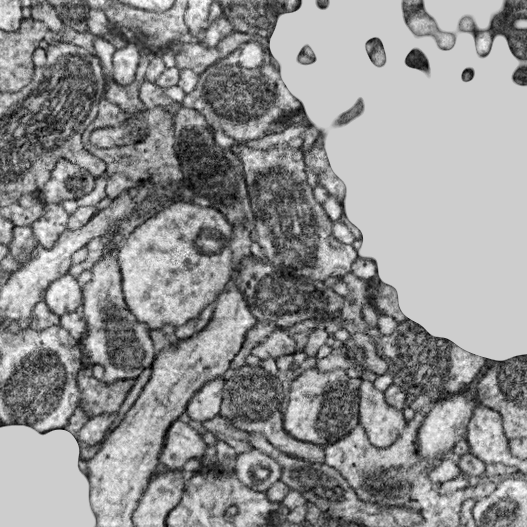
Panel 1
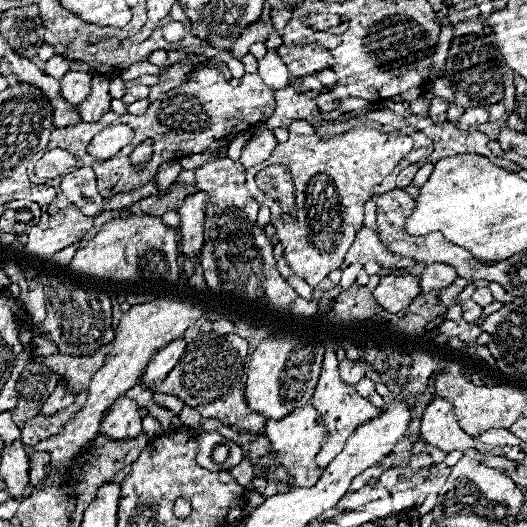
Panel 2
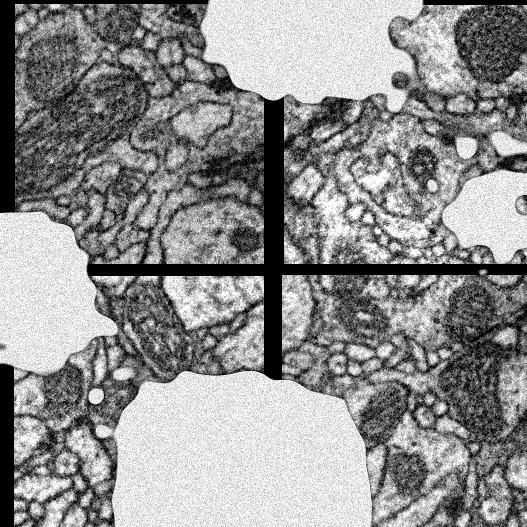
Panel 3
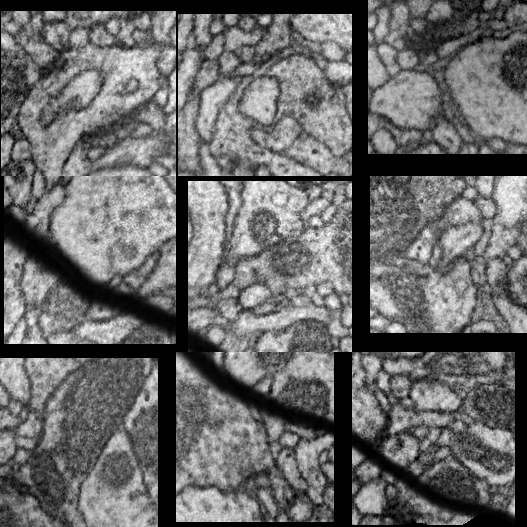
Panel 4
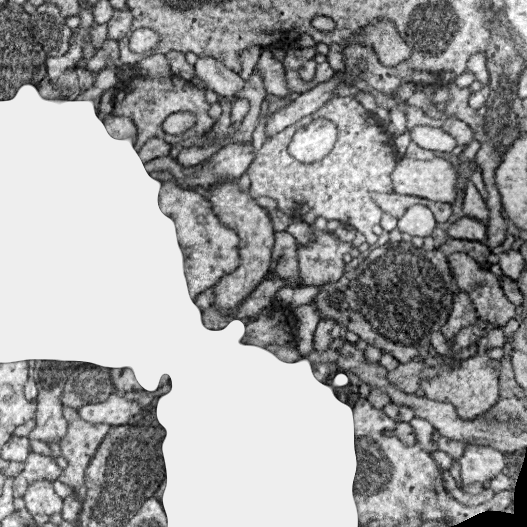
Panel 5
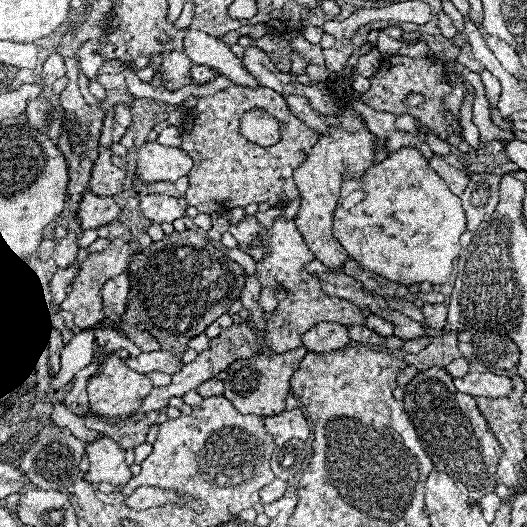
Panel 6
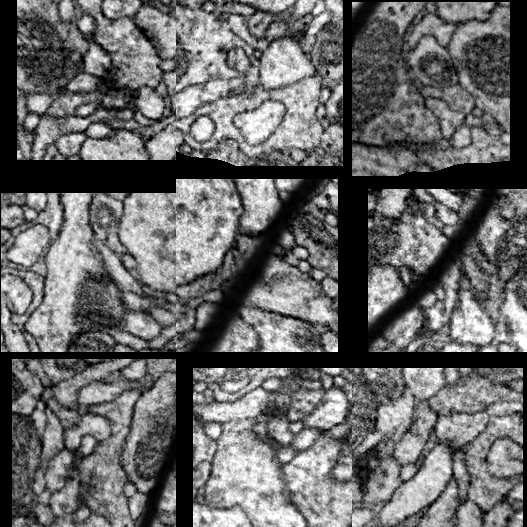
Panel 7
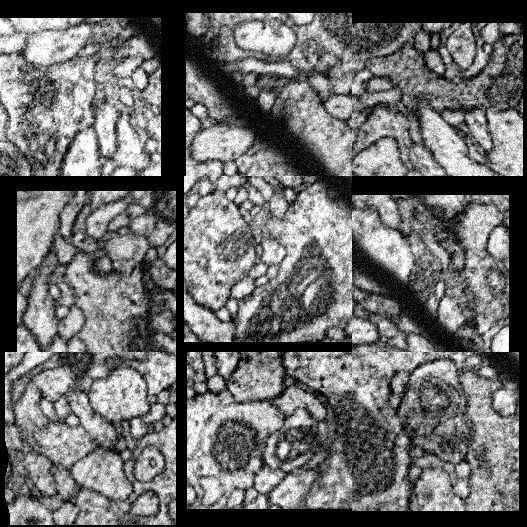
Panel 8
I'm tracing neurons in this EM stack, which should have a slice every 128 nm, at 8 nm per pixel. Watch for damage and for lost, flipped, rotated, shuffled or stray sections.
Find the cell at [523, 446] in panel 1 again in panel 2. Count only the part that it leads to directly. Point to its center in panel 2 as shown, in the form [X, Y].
[496, 438]

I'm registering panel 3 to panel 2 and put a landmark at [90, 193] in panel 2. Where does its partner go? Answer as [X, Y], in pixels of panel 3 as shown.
[186, 170]

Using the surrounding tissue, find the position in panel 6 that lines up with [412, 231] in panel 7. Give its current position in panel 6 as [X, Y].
[174, 67]

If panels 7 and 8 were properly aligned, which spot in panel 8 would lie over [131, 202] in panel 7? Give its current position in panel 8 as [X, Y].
[404, 253]

